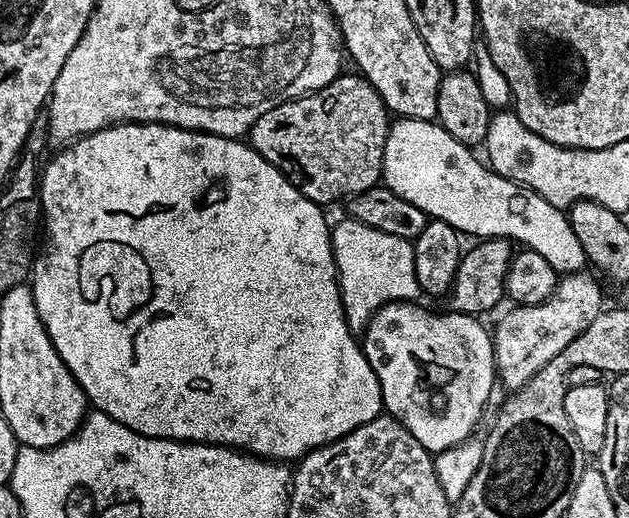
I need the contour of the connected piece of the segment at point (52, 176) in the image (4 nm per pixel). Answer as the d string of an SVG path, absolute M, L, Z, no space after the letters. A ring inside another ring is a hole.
M112 124L98 132L91 132L81 136L72 144L57 150L49 160L49 165L39 172L39 188L41 184L41 215L43 217L43 247L36 253L31 273L31 287L35 298L35 310L55 346L59 350L59 358L71 370L77 380L77 385L85 392L86 401L96 411L107 414L123 426L135 430L144 436L154 436L160 440L184 440L186 442L204 442L207 444L223 444L230 448L244 450L258 458L274 462L300 461L302 456L312 452L315 448L322 448L333 440L343 438L351 430L371 422L376 416L382 415L381 387L377 381L375 370L367 362L362 345L354 335L345 318L345 311L341 305L341 288L337 285L337 263L333 260L333 238L330 221L325 221L322 205L317 204L294 186L267 158L263 158L253 149L253 145L241 138L231 136L216 136L210 132L193 132L189 128L176 128L170 124Z

